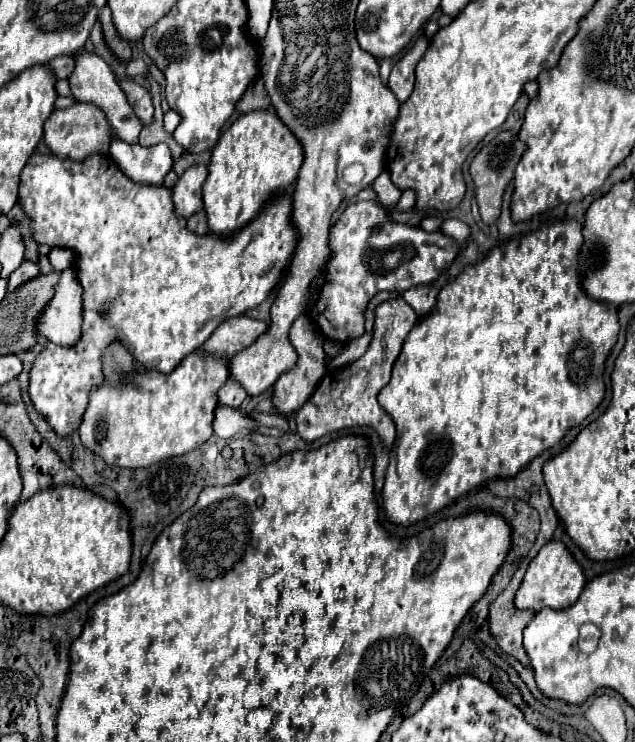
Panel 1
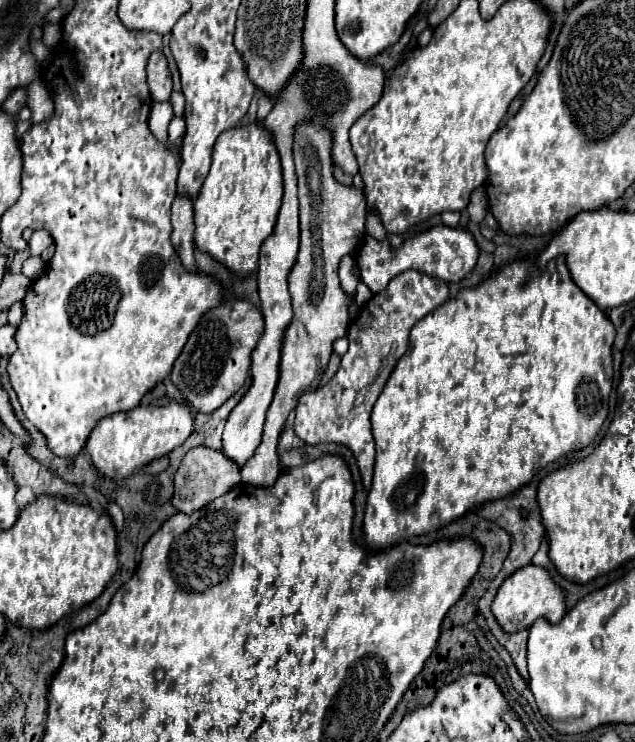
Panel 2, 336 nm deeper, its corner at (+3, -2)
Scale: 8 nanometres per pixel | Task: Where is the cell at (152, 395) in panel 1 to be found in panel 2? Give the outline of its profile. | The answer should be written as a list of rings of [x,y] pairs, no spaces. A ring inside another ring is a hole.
[[[175,401],[153,403],[147,407],[139,405],[131,411],[113,413],[103,417],[89,435],[85,451],[91,455],[93,465],[103,477],[109,479],[125,479],[135,471],[145,467],[147,463],[171,453],[175,447],[183,445],[183,441],[193,433],[193,415],[189,407],[183,407]]]

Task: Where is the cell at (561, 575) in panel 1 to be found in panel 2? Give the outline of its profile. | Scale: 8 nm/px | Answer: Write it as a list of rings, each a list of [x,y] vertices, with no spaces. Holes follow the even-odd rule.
[[[525,565],[521,571],[515,571],[509,579],[503,581],[499,587],[491,611],[497,619],[497,623],[507,631],[507,633],[517,633],[521,629],[529,629],[535,619],[545,617],[549,623],[559,623],[565,615],[565,599],[563,591],[553,583],[549,573],[543,567],[537,565]]]

